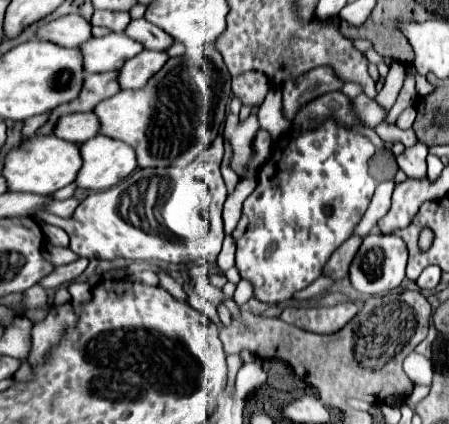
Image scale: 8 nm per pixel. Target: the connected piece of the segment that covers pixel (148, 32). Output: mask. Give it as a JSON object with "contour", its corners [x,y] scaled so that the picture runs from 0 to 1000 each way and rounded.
{"contour":[[[323,40],[296,45],[283,59],[278,83],[287,83],[292,92],[318,101],[323,116],[345,116],[345,120],[367,120],[385,101],[385,87],[376,87],[363,68],[354,68],[341,54],[332,54]]]}

